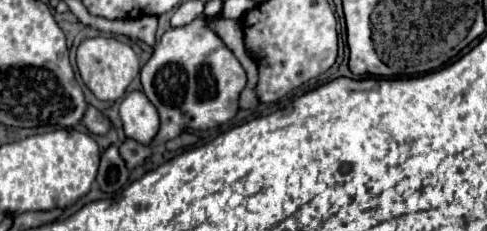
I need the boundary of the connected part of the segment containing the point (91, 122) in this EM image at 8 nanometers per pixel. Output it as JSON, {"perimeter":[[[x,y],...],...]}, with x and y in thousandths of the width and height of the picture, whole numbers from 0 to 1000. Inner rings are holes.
{"perimeter":[[[179,459],[175,502],[170,502],[170,537],[175,537],[175,554],[179,554],[187,580],[199,580],[199,589],[220,580],[224,554],[228,554],[228,537],[224,537],[224,519],[211,502],[211,485],[203,485],[203,476],[191,468],[191,459]]]}

